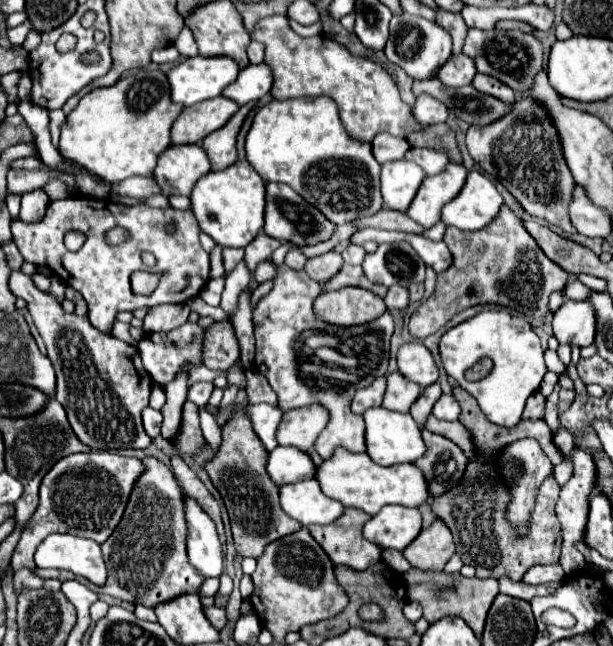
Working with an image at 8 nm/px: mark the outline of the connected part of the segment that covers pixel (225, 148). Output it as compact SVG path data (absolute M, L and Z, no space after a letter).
M254 103L240 107L238 113L234 113L234 117L230 117L230 121L222 129L210 133L210 137L206 137L202 141L202 147L210 159L212 171L222 171L236 161L236 135L242 127L244 117L248 115L248 111L252 107L254 107Z

